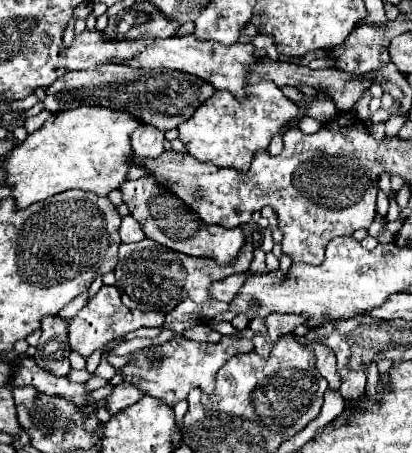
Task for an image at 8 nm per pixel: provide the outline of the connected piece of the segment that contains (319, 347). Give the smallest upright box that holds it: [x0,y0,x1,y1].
[304,339,341,391]

